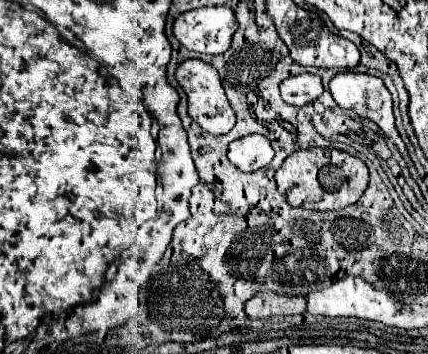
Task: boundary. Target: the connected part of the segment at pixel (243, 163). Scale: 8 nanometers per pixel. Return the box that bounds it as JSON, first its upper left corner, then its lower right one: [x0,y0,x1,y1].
[228,135,274,173]

